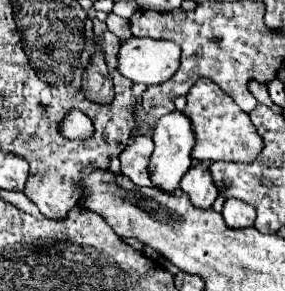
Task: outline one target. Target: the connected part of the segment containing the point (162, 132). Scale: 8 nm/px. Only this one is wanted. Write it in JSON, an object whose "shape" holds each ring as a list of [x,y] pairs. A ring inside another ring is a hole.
{"shape":[[[175,110],[163,116],[153,128],[153,142],[155,142],[155,150],[151,154],[151,164],[149,164],[151,180],[157,184],[157,188],[165,192],[175,192],[179,188],[181,178],[193,164],[191,152],[195,146],[195,134],[193,134],[193,124],[189,122],[189,116],[185,116],[185,112],[181,110]]]}

